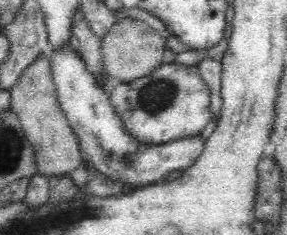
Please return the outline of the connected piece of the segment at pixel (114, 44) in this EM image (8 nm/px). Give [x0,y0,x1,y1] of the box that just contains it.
[101,18,166,83]

